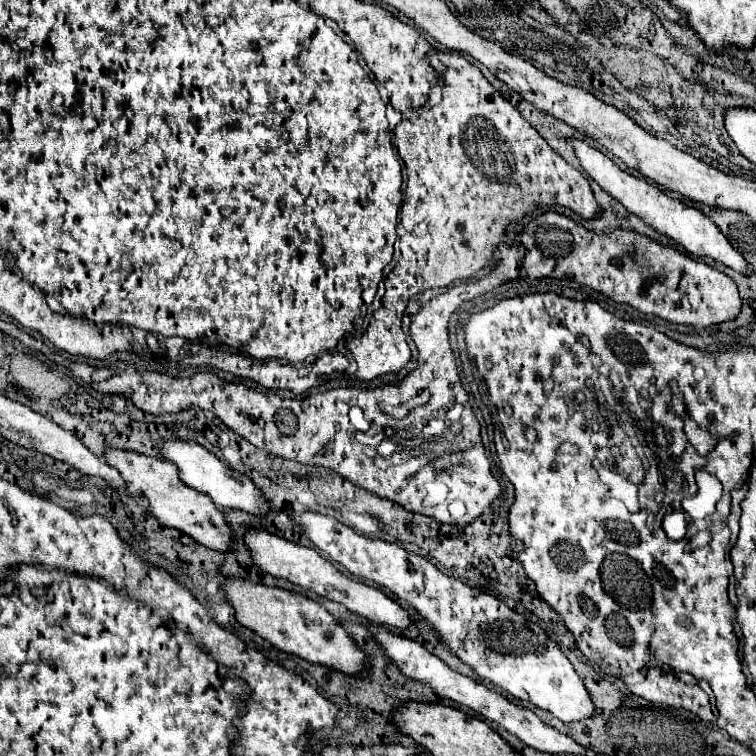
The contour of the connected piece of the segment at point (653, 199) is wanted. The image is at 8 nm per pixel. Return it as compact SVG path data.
M570 139L570 145L574 147L574 153L582 165L582 169L598 183L602 185L602 189L610 195L614 195L614 199L618 199L628 211L640 215L648 225L652 225L654 229L658 229L660 233L676 239L688 253L694 255L708 255L728 267L732 267L734 271L740 273L748 273L748 263L742 259L742 255L728 243L728 239L720 233L720 229L698 209L684 205L678 199L668 197L662 189L658 189L656 185L648 183L642 177L634 177L626 171L622 171L610 157L606 157L602 151L598 151L596 147L590 147L588 143L584 143L582 139Z

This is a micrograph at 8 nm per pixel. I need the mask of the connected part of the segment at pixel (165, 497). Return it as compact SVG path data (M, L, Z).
M106 447L104 449L104 459L108 461L110 467L116 467L120 471L120 477L126 483L126 493L134 497L136 501L148 501L146 511L156 517L162 525L174 527L178 531L188 533L194 537L198 543L218 549L218 551L228 551L230 549L230 527L224 521L222 513L216 509L216 505L206 497L204 493L198 493L196 489L184 485L178 477L178 471L174 465L168 461L140 455L136 451L124 451L116 447Z

